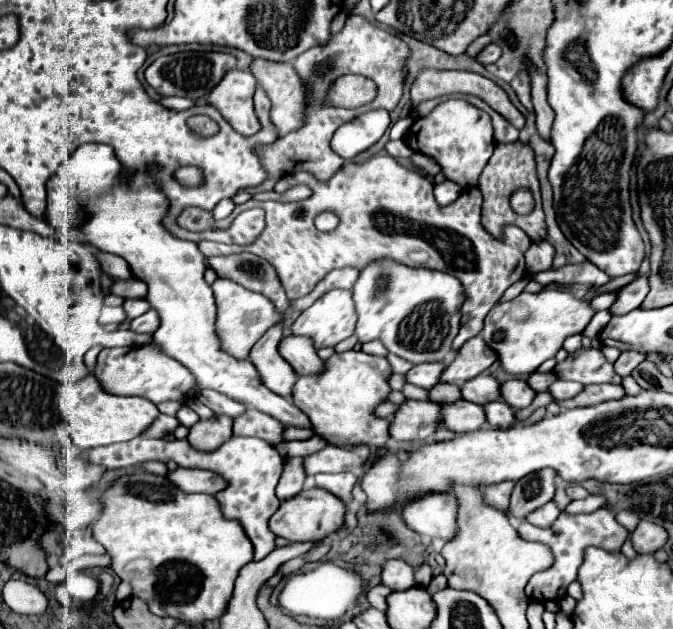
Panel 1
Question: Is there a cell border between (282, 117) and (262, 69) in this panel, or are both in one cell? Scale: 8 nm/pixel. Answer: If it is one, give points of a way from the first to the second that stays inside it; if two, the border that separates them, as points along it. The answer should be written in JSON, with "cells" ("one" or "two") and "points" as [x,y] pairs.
{"cells":"one","points":[[275,93]]}

